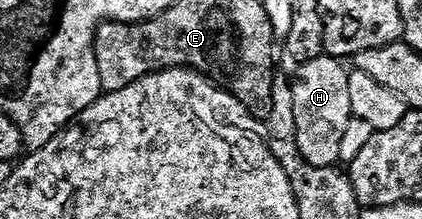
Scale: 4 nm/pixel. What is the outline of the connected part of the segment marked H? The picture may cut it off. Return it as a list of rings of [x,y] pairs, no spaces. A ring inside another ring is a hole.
[[[323,55],[312,62],[301,65],[297,69],[298,77],[293,77],[294,97],[296,98],[296,142],[300,146],[300,154],[312,166],[321,168],[335,167],[340,161],[340,141],[344,138],[344,130],[348,130],[348,122],[352,119],[352,97],[348,95],[348,78],[350,72],[341,59]]]

